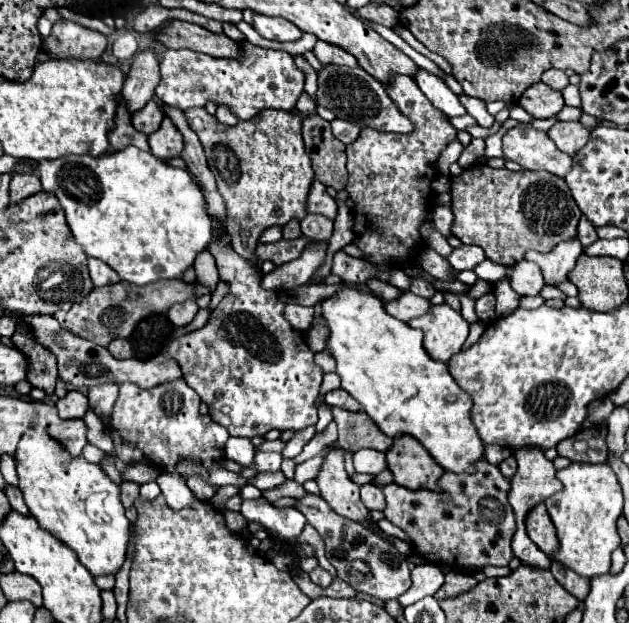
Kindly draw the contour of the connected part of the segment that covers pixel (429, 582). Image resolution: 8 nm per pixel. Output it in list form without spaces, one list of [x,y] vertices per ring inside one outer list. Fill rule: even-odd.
[[[432,563],[416,565],[412,569],[412,587],[410,587],[410,591],[406,591],[398,599],[400,607],[408,607],[408,605],[420,601],[422,597],[434,595],[442,587],[442,583],[444,583],[444,575],[436,565],[432,565]]]

